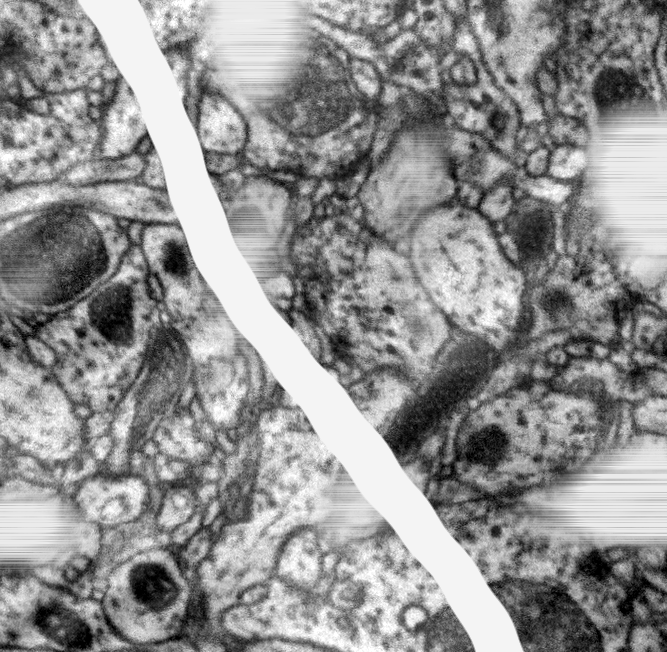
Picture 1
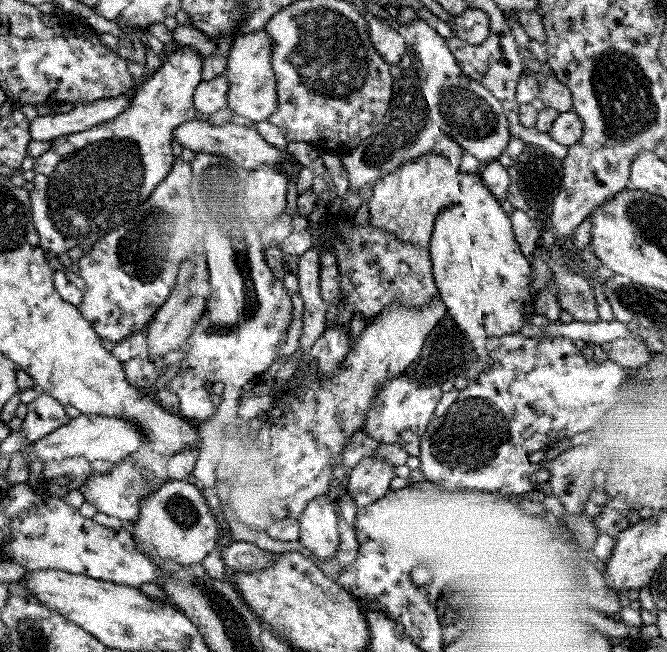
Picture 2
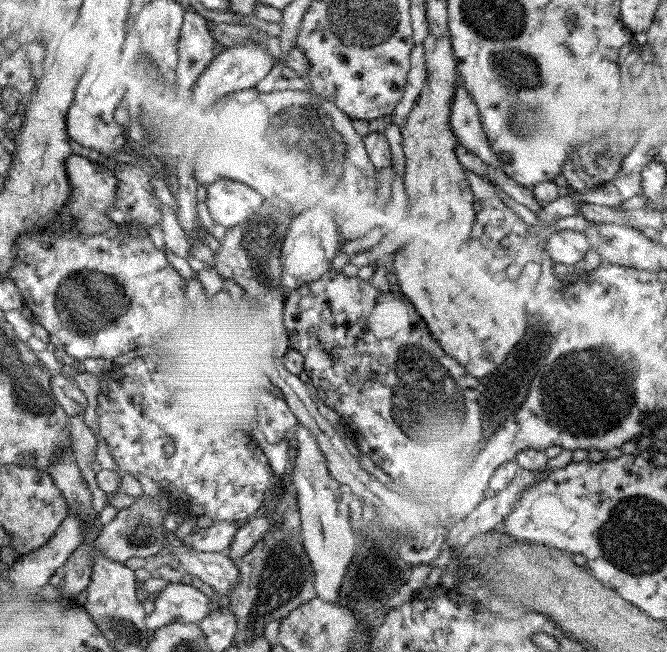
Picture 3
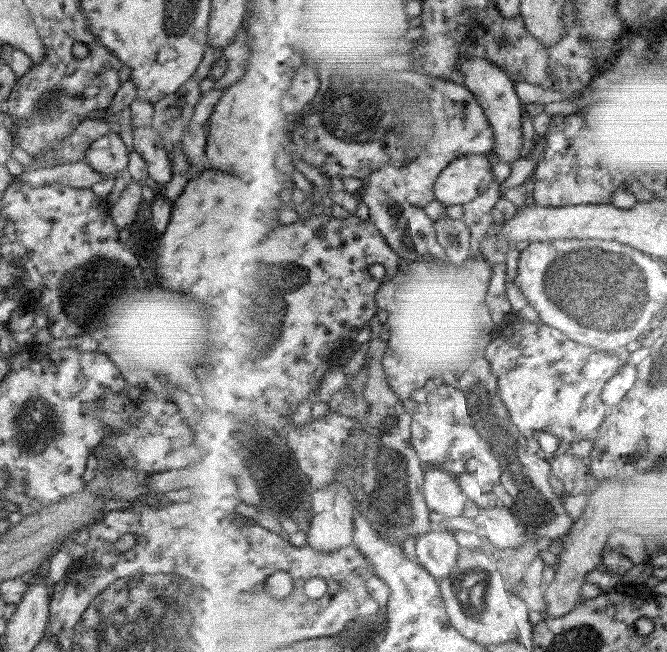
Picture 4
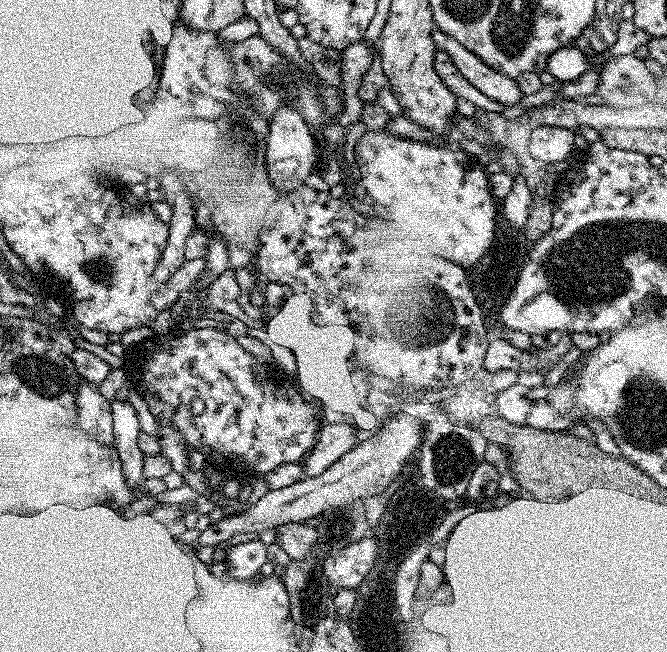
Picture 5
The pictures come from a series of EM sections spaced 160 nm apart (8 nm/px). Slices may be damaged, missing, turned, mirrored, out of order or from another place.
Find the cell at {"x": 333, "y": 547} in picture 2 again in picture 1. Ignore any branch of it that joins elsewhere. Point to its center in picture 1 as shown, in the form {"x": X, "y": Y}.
{"x": 299, "y": 561}

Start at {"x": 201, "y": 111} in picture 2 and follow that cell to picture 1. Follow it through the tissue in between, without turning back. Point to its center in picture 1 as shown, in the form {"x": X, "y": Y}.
{"x": 127, "y": 170}

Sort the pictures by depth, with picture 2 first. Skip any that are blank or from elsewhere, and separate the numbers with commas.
2, 1, 4, 3, 5

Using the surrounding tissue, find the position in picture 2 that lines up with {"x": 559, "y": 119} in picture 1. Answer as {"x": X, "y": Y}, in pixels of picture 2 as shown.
{"x": 560, "y": 90}

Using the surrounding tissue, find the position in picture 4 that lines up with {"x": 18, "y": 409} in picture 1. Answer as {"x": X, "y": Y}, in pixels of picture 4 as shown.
{"x": 637, "y": 446}

